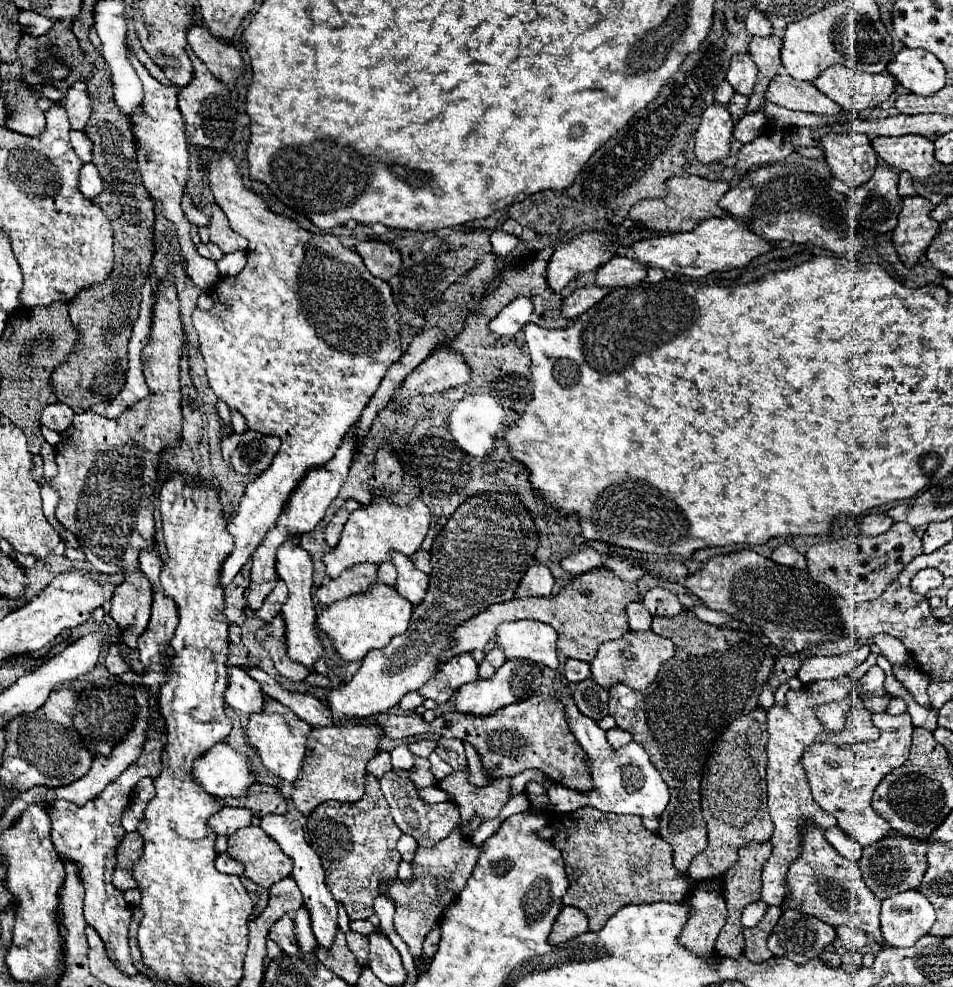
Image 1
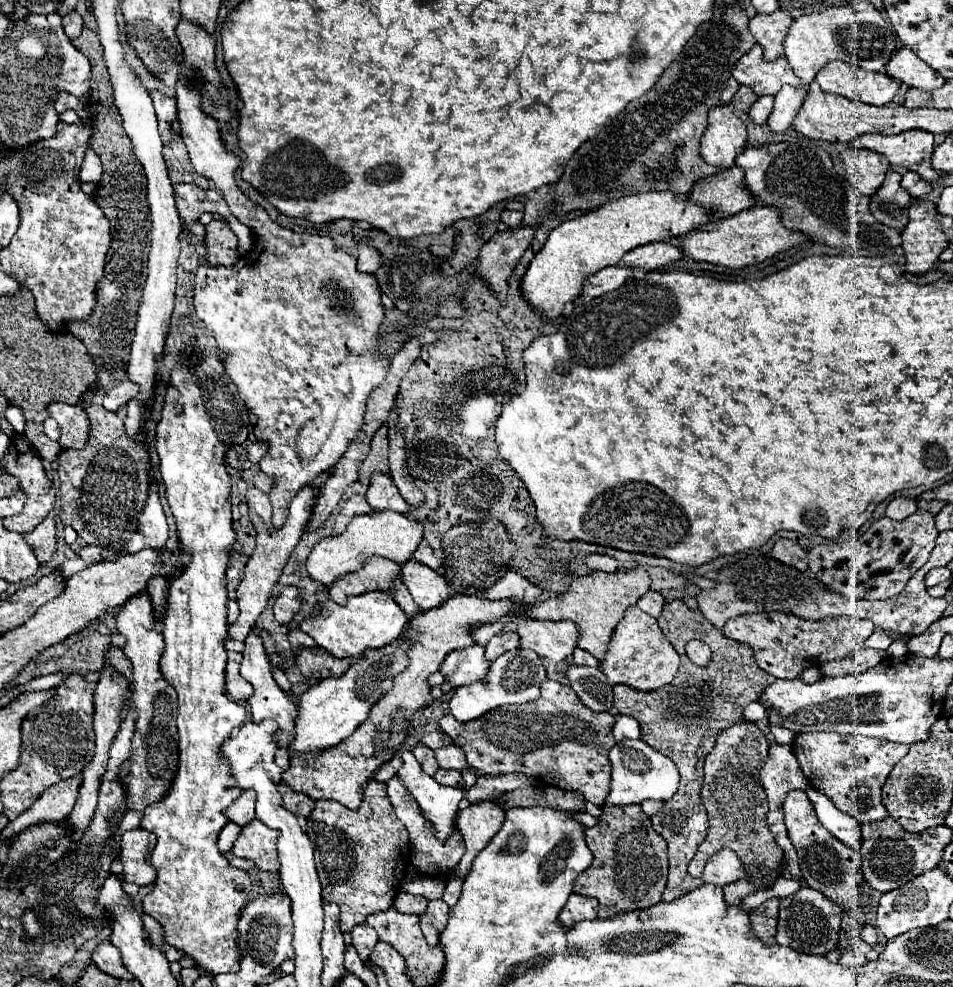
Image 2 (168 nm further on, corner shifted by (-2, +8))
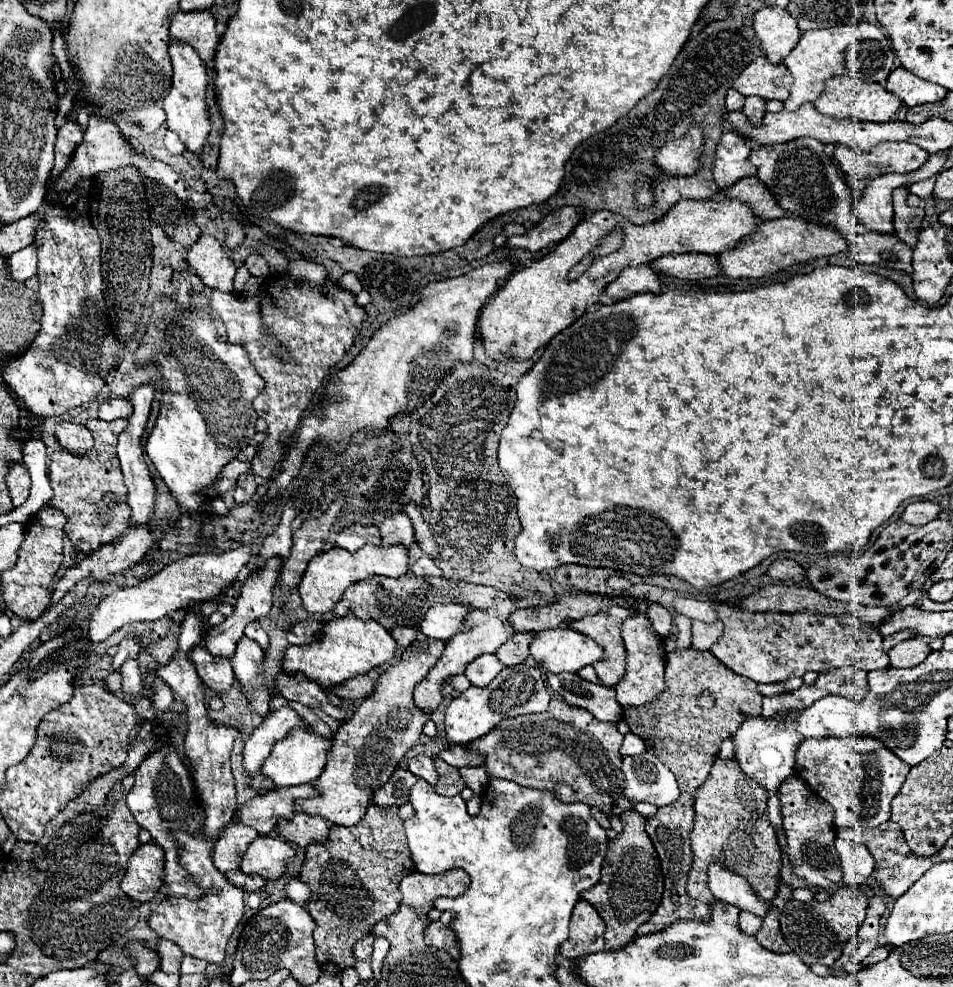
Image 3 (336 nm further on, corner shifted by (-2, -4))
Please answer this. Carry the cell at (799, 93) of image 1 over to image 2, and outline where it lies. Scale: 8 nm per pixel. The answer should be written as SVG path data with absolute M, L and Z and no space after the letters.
M754 45L752 51L736 63L732 75L740 85L748 85L750 89L754 89L756 95L776 95L782 85L800 85L798 77L790 71L786 57L766 61L762 57L760 45Z

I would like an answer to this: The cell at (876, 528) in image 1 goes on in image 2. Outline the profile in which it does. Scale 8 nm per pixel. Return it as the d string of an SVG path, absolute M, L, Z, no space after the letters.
M896 497L896 499L892 499L890 505L886 507L886 517L896 519L896 521L902 521L902 519L910 517L916 509L918 509L916 499L910 499L910 497Z

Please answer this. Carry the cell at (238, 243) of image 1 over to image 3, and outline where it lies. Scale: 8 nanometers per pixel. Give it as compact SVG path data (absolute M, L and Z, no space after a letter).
M200 235L200 239L186 251L186 261L206 287L226 293L232 291L236 265L216 237Z

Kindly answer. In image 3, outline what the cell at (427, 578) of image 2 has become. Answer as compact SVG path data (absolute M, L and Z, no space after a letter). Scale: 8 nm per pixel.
M436 603L430 607L420 623L420 631L426 637L448 641L452 635L462 631L462 621L468 613L468 607L456 603Z

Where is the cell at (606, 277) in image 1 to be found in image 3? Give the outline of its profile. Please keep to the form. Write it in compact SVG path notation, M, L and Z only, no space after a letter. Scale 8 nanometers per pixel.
M684 253L684 255L664 255L658 257L650 267L656 273L664 273L678 279L704 279L720 273L718 259L704 253Z

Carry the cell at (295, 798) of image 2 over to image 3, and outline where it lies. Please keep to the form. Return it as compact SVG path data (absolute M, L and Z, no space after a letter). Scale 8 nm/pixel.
M296 811L294 819L280 819L276 831L282 837L286 837L288 841L292 841L300 847L306 847L312 841L324 841L330 831L330 825L322 817Z

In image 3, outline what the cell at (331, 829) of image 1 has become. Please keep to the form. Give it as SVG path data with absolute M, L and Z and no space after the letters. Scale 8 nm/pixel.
M370 805L358 825L332 825L326 843L306 847L300 879L312 887L308 913L316 923L314 943L320 965L328 961L342 969L354 965L354 943L368 935L374 923L398 909L402 899L398 883L410 871L414 871L414 863L406 843L404 821L398 819L398 807Z

